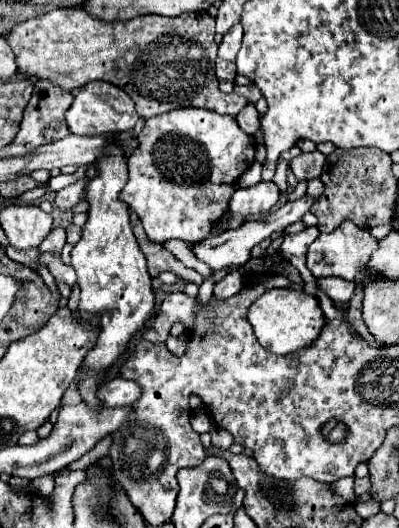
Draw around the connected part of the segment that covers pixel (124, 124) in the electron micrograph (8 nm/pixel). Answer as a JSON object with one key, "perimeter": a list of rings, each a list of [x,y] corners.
{"perimeter":[[[86,83],[82,89],[72,91],[72,95],[74,95],[74,103],[66,111],[66,121],[68,121],[70,133],[102,135],[102,133],[130,131],[130,129],[134,129],[134,125],[140,119],[132,97],[112,83]]]}

